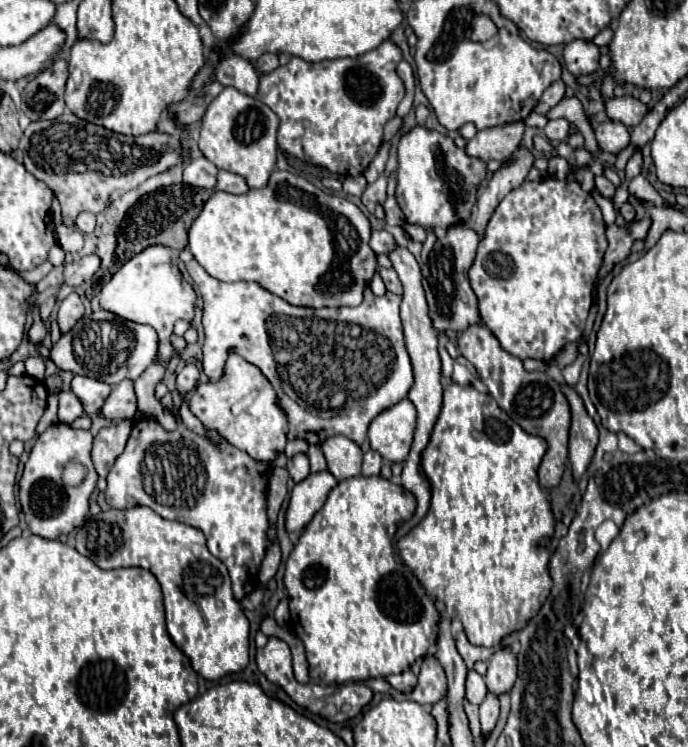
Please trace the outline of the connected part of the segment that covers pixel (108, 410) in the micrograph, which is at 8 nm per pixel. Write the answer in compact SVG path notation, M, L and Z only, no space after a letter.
M122 380L116 384L108 396L108 400L102 406L102 414L110 420L130 420L136 414L136 394L134 394L134 382Z

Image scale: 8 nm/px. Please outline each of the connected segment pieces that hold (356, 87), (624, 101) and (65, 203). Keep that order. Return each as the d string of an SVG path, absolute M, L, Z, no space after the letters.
M384 40L378 48L358 58L338 58L310 64L294 56L286 66L280 66L270 74L262 74L256 98L268 104L280 118L278 128L280 152L296 156L314 166L322 166L332 174L360 176L374 160L382 144L384 124L396 116L396 108L404 98L404 82L396 74L396 66L400 60L402 50L392 40Z
M622 96L622 98L606 98L606 114L612 120L618 120L622 124L626 124L628 128L634 128L642 122L642 118L646 116L648 106L642 104L638 98L632 96Z
M68 108L56 120L36 120L24 130L24 168L42 180L58 198L62 222L74 228L78 212L102 212L112 200L140 186L146 178L182 162L182 140L170 134L148 132L142 136L116 134L104 126L80 120Z

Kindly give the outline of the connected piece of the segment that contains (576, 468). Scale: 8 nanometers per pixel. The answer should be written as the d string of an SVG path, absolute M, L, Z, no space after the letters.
M560 384L564 396L568 398L570 410L572 410L572 426L570 426L570 464L572 464L572 472L574 478L578 480L590 460L592 460L592 452L598 444L598 428L594 424L594 420L588 416L582 398L578 396L578 392L568 386L568 384Z

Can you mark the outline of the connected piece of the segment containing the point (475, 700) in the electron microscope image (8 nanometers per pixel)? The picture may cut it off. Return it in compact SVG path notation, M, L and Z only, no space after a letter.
M468 670L468 678L466 678L466 700L472 702L472 704L482 704L482 700L486 698L488 690L486 690L486 684L484 684L484 678L474 672L474 670Z

